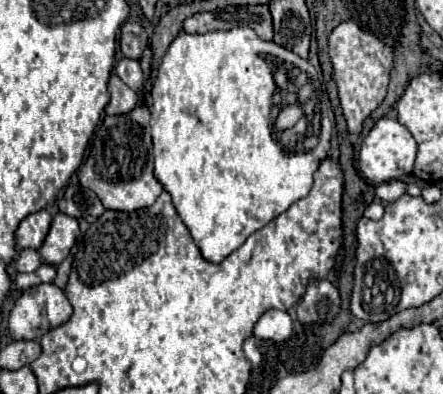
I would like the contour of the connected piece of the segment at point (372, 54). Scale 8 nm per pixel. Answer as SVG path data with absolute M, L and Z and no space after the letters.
M342 21L338 27L332 29L328 37L328 55L334 67L334 81L336 81L340 105L348 123L348 133L358 135L362 131L364 119L386 97L386 87L390 81L390 71L394 63L394 49L382 43L372 33L362 31L354 21Z

